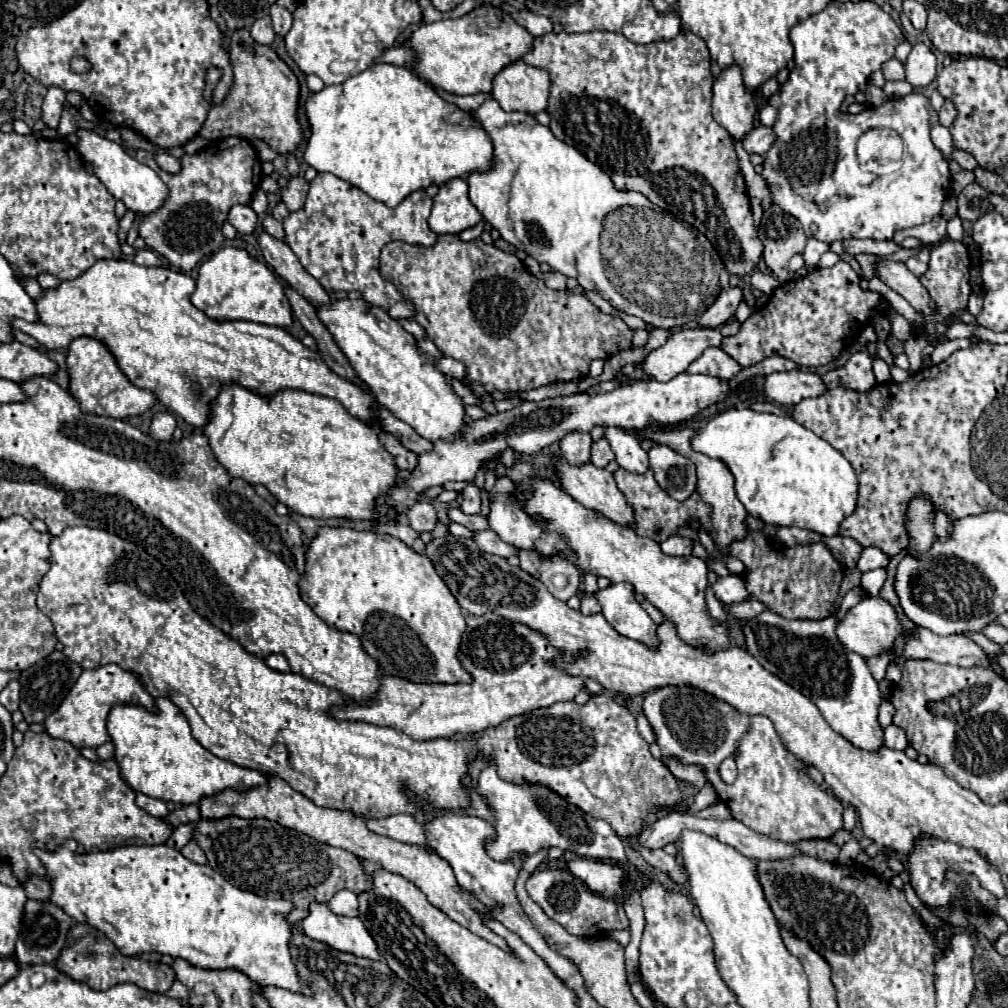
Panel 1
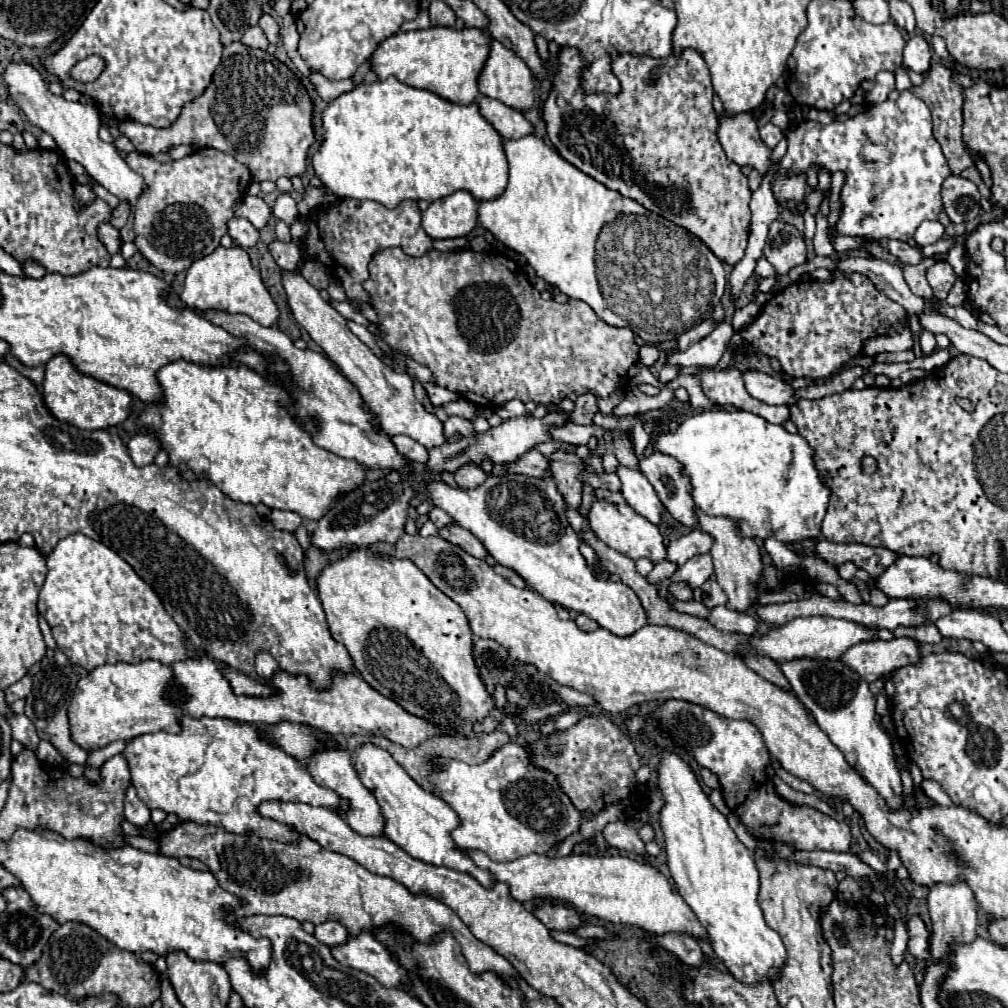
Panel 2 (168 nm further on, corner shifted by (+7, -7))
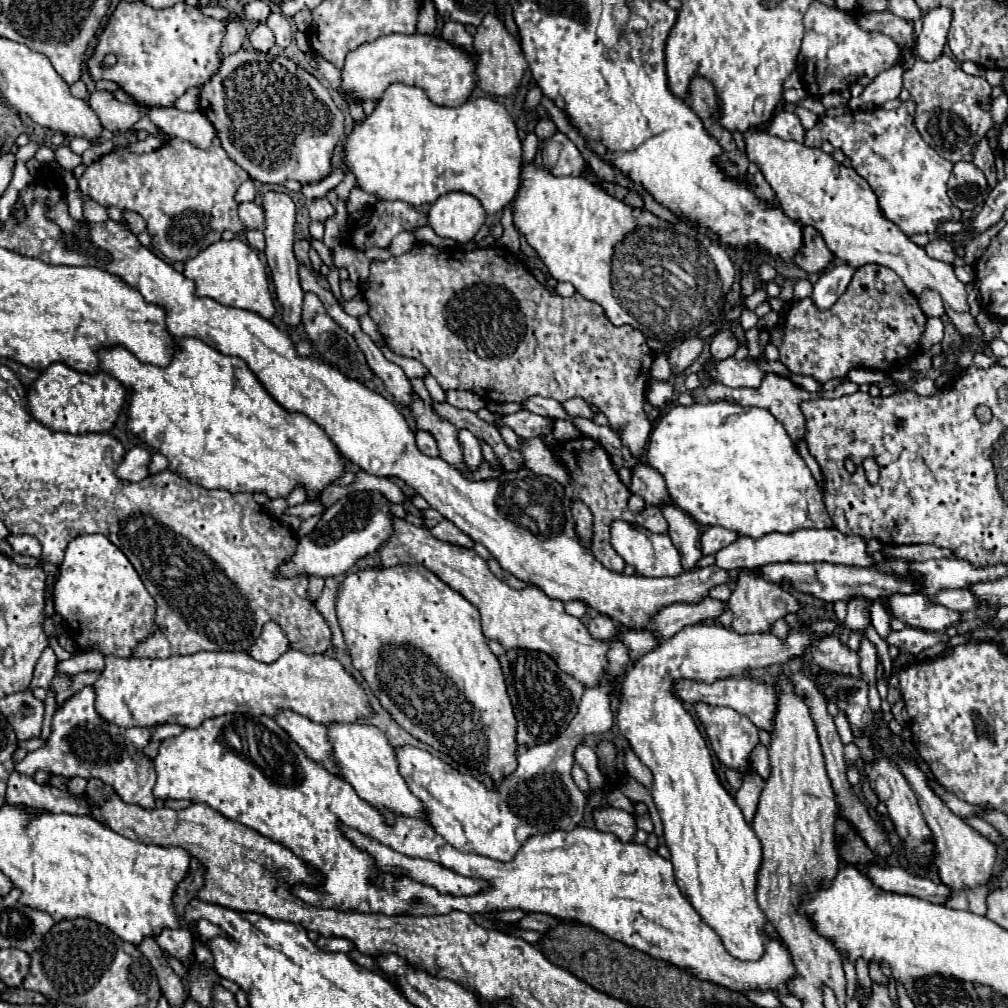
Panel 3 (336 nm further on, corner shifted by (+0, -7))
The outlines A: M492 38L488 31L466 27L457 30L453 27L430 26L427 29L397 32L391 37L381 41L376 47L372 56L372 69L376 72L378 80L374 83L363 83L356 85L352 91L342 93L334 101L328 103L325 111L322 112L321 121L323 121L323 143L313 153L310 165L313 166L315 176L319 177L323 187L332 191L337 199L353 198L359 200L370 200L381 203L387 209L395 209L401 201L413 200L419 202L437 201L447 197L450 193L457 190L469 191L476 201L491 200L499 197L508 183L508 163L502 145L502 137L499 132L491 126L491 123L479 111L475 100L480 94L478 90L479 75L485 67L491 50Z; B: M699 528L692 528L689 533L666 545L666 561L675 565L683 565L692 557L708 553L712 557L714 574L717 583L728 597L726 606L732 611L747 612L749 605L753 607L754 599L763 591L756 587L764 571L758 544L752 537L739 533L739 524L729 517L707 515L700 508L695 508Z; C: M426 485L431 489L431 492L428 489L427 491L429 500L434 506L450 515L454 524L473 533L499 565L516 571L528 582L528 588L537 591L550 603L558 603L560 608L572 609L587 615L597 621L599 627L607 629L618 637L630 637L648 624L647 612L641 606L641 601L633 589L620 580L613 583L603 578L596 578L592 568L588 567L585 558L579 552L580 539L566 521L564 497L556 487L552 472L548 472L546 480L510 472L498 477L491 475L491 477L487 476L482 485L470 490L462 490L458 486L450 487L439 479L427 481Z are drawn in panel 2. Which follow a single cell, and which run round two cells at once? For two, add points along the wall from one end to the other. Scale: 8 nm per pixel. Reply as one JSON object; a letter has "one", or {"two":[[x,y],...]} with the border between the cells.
{"A":{"two":[[378,80],[392,75],[410,86],[430,90],[458,104],[474,102]]},"B":{"two":[[700,527],[712,539],[708,552]]},"C":"one"}

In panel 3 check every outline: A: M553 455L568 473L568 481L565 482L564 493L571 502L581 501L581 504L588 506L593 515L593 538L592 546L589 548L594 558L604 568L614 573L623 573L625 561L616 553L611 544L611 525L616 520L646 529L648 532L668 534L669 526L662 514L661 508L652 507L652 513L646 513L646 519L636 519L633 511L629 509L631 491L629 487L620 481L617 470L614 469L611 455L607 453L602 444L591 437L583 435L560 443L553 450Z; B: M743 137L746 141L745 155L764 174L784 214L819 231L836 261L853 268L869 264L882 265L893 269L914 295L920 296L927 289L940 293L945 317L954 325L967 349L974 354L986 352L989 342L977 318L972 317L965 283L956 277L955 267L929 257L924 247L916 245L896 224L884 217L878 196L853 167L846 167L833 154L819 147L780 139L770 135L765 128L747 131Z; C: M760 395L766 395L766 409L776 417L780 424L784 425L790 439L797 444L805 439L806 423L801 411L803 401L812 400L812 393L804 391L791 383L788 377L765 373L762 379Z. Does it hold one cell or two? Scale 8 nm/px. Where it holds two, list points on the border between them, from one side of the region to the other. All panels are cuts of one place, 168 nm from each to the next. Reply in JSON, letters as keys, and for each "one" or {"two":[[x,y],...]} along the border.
{"A":"one","B":"one","C":"one"}

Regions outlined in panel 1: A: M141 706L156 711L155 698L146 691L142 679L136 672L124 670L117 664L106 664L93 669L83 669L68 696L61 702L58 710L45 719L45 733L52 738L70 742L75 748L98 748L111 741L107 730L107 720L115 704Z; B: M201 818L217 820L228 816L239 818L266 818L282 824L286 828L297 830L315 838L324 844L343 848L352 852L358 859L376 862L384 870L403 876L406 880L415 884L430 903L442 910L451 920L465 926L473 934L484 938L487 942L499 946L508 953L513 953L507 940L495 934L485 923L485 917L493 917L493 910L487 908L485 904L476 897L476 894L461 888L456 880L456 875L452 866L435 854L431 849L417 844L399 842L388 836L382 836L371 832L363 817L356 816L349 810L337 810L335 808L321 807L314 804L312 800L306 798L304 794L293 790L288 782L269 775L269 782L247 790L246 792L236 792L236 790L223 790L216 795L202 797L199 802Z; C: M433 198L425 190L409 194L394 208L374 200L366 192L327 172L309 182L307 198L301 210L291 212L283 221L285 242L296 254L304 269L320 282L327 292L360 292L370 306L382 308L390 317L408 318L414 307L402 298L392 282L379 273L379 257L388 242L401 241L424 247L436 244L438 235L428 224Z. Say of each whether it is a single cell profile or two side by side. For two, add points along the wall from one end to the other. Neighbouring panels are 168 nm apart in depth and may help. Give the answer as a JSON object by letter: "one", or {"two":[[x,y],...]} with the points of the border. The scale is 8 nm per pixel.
{"A":"one","B":"one","C":"one"}

